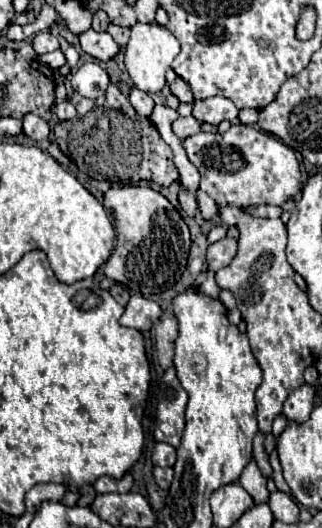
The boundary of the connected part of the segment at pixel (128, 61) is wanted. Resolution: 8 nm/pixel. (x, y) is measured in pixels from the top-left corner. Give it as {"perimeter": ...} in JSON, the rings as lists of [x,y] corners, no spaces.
{"perimeter":[[[137,23],[135,27],[131,27],[131,39],[125,47],[125,69],[137,89],[145,93],[159,93],[165,87],[165,73],[177,55],[179,41],[169,29],[155,23]]]}

